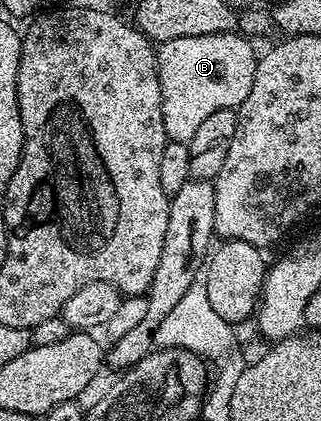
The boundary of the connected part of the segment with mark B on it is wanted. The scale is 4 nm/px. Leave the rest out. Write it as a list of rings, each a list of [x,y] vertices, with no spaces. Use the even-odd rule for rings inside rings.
[[[239,31],[219,32],[218,34],[202,34],[190,38],[174,38],[156,48],[156,73],[162,90],[162,122],[169,140],[177,140],[187,144],[190,138],[194,138],[198,126],[202,126],[202,122],[206,122],[206,118],[210,118],[210,114],[214,114],[214,110],[226,110],[227,108],[236,110],[239,109],[242,102],[246,102],[246,94],[250,94],[250,86],[254,86],[254,70],[258,59],[258,52],[252,49],[252,44],[247,39],[251,40],[247,35],[241,34]]]

